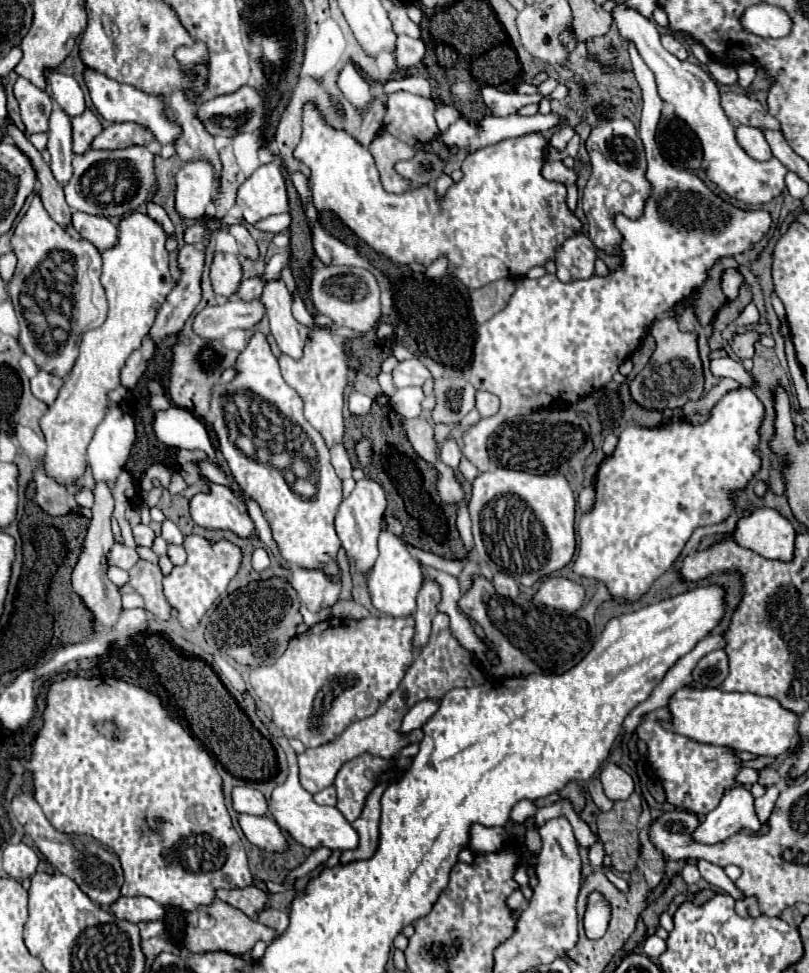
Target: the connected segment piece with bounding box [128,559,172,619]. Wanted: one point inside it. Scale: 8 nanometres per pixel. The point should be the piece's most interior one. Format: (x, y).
(146, 578)

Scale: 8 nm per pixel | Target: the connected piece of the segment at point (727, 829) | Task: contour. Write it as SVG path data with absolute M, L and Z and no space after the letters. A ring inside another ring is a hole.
M738 785L724 793L718 807L712 809L704 823L694 831L700 843L720 843L740 831L760 831L760 819L756 815L752 793Z

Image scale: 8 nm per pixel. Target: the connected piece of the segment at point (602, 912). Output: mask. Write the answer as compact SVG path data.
M592 893L588 899L588 909L584 915L584 929L590 939L600 939L606 933L610 919L610 905L598 893Z

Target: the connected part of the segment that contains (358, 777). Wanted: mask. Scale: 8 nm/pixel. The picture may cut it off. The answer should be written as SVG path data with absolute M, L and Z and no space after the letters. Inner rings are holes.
M362 755L358 759L352 759L344 763L334 779L334 787L338 791L338 803L336 809L352 823L366 801L366 795L376 785L382 771L386 771L392 765L392 761L374 759L372 755Z

